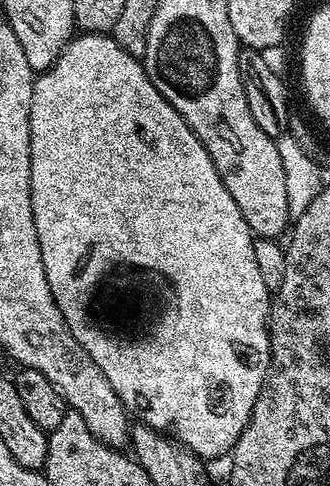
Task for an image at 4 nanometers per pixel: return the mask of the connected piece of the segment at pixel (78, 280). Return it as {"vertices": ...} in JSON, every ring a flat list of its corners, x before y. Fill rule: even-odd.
{"vertices":[[78,33,60,53,58,60,47,71,41,72,35,78,32,109,30,110,30,160,32,161,32,173,30,174,32,217,36,221,36,237,40,237,40,257,44,257,44,273,48,273,48,285,52,289,52,297,56,301,56,305,60,309,72,337,76,337,76,341,80,341,80,345,86,350,88,357,92,357,92,361,96,361,96,365,100,365,100,373,104,373,104,377,108,377,108,385,112,385,112,389,116,389,116,397,120,397,120,401,126,407,127,412,135,420,156,429,162,435,173,436,179,443,184,444,188,449,192,449,192,453,196,453,198,458,203,461,211,461,210,459,216,458,217,455,224,454,223,456,225,456,233,448,234,442,240,437,240,433,244,433,252,409,256,405,256,397,264,385,266,374,270,372,270,329,268,320,270,318,272,293,264,285,264,281,260,278,260,268,256,266,256,249,254,248,256,236,251,231,248,221,244,221,236,201,232,201,232,193,228,193,228,189,224,189,224,181,220,181,220,173,216,173,216,165,212,161,212,157,208,157,208,149,204,149,204,145,198,140,196,133,192,133,192,129,184,121,184,117,180,117,180,113,176,113,176,109,172,109,172,105,162,96,160,89,156,89,156,85,152,85,152,81,148,77,139,56,120,49,120,45,114,40,113,34,92,35],[114,263,138,263,142,267,154,267,154,271,162,271,162,275,170,275,170,279,174,279,178,299,174,299,174,307,170,307,170,311,166,311,162,323,158,323,158,327,154,327,154,335,150,335,150,339,145,339,142,343,117,343,115,339,106,339,106,335,102,335,102,331,97,331,95,327,90,327,90,322,86,319,86,299,90,299,90,291,94,291,94,283,98,283,98,275,102,275,102,271,106,271,106,267,110,267]]}

